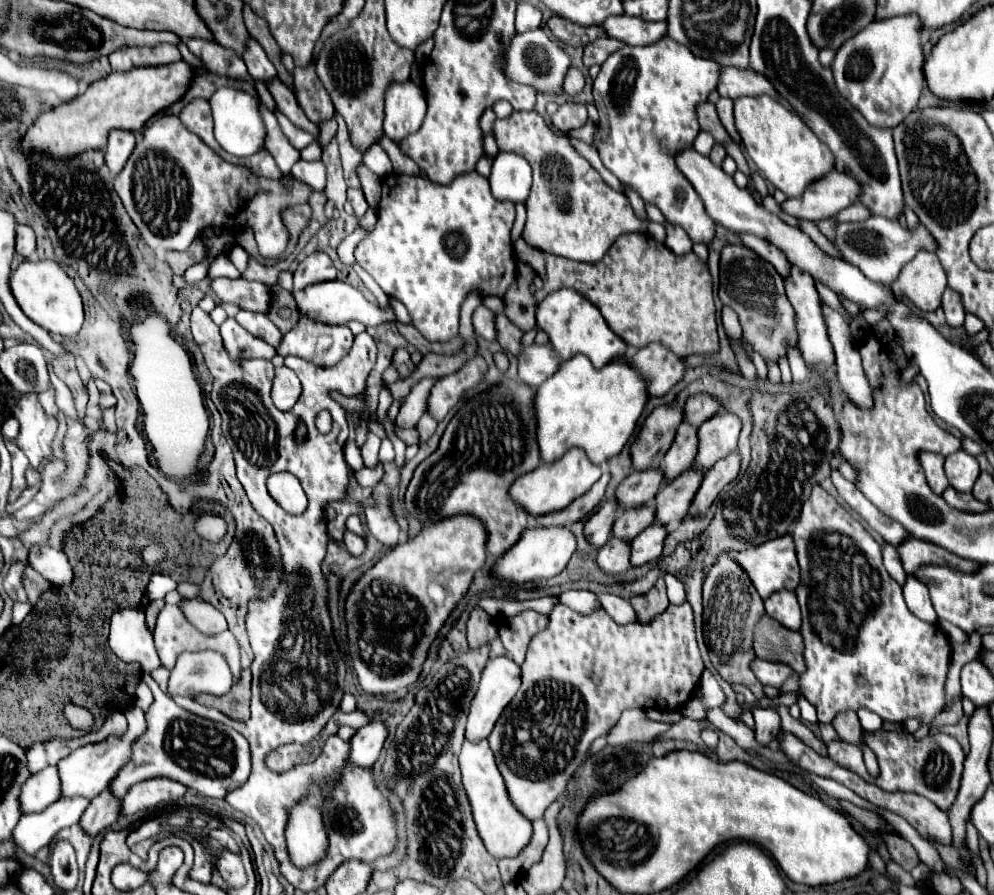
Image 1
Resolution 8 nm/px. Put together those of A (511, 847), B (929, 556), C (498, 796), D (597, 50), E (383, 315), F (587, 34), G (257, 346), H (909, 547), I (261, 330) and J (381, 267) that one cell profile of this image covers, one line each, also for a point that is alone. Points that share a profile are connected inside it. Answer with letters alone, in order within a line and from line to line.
A C
B H
D
E
F
G
I
J

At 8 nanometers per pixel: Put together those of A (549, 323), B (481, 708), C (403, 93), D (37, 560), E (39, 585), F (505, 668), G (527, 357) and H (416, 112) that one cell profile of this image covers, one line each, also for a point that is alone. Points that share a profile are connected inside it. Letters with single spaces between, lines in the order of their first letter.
A
B F
C H
D
E
G

